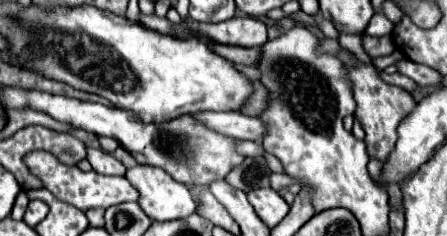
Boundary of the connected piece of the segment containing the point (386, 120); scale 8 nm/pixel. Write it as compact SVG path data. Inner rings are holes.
M356 60L354 66L344 64L344 68L348 72L348 80L352 82L352 94L354 94L354 100L356 100L354 116L366 132L364 142L368 144L368 152L370 152L370 156L384 162L384 156L388 156L388 152L392 152L392 148L396 144L396 128L398 128L400 120L404 116L408 116L408 112L414 110L416 100L404 88L386 84L380 78L380 72L372 64L364 64L364 62Z

